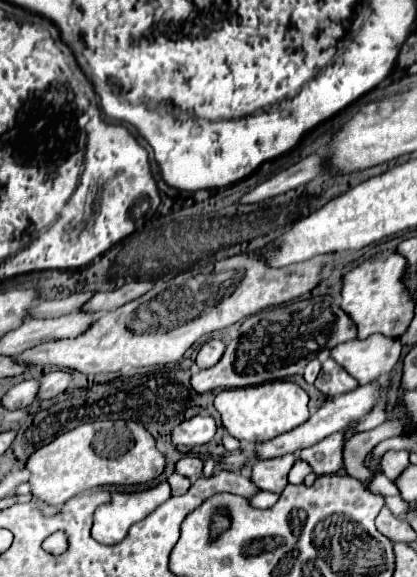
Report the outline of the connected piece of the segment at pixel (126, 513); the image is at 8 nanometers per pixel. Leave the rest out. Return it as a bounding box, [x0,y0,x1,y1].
[93,482,171,544]

